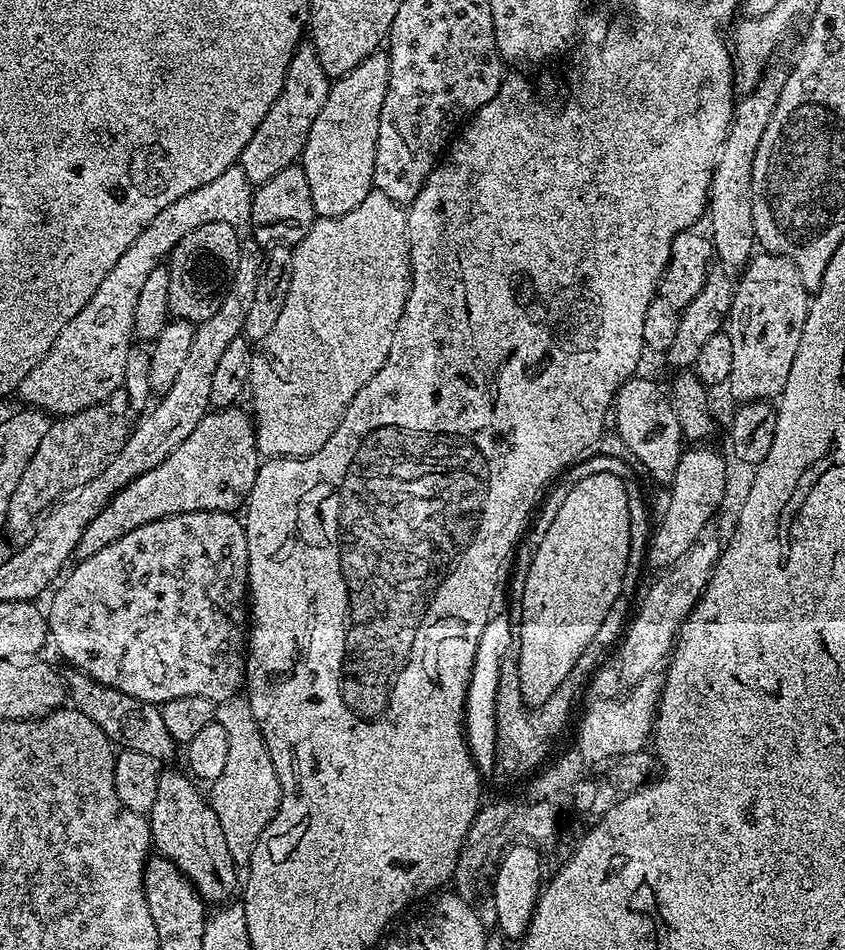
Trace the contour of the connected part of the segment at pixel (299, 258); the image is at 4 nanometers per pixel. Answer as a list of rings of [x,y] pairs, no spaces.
[[[373,190],[370,194],[366,194],[366,198],[362,202],[358,202],[358,206],[354,206],[354,210],[350,210],[350,214],[317,219],[316,223],[312,225],[310,234],[306,234],[306,238],[302,238],[302,242],[295,245],[292,260],[290,294],[286,294],[286,306],[282,306],[282,314],[278,314],[278,323],[274,326],[274,330],[270,330],[270,334],[259,345],[252,362],[250,396],[252,392],[253,409],[251,408],[251,411],[254,413],[254,423],[256,425],[256,444],[260,448],[261,457],[264,458],[303,458],[312,456],[318,450],[322,450],[322,446],[326,446],[330,434],[334,434],[334,430],[340,424],[340,419],[346,414],[346,406],[350,406],[354,394],[358,394],[358,390],[362,390],[362,386],[366,386],[370,382],[370,378],[374,378],[374,374],[378,374],[378,370],[382,370],[382,366],[390,354],[390,345],[394,342],[394,330],[398,330],[398,322],[402,318],[402,310],[406,306],[406,298],[409,296],[410,286],[412,285],[412,263],[410,262],[410,242],[408,241],[408,213],[401,205],[395,204],[390,198],[386,198],[386,194]]]

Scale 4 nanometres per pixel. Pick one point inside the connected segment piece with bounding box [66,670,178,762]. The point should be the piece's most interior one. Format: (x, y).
(134, 724)

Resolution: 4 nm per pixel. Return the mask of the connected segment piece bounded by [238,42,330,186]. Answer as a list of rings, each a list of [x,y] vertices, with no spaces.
[[[301,42],[290,58],[290,66],[286,66],[286,78],[282,82],[282,90],[278,98],[274,98],[274,106],[266,110],[266,118],[254,130],[254,138],[246,142],[246,150],[242,150],[238,167],[248,179],[249,185],[259,186],[270,182],[278,170],[286,170],[286,166],[297,163],[310,134],[310,126],[314,126],[314,118],[326,106],[330,77],[322,70],[322,62],[318,62],[318,54],[311,42]]]

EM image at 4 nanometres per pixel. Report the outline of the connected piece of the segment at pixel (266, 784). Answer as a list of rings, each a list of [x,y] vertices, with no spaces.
[[[233,698],[217,704],[215,723],[226,729],[230,751],[222,778],[211,785],[210,803],[214,814],[218,814],[218,822],[222,822],[222,834],[226,834],[230,858],[238,866],[246,866],[254,854],[258,838],[262,838],[266,826],[272,824],[280,810],[280,779],[247,699]]]

